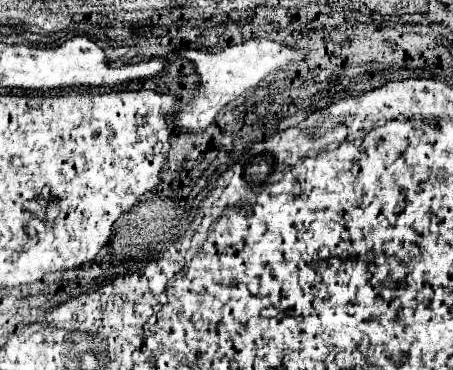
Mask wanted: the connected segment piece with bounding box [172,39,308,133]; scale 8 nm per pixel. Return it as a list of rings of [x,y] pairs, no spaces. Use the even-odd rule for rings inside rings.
[[[250,39],[242,45],[228,47],[220,53],[208,53],[208,51],[198,51],[198,49],[190,49],[190,47],[172,49],[172,53],[178,53],[184,59],[188,59],[196,67],[196,73],[198,73],[196,97],[188,105],[180,107],[180,111],[174,117],[174,125],[178,129],[182,129],[184,133],[194,133],[194,131],[206,129],[226,103],[236,99],[244,91],[256,87],[272,69],[280,69],[280,67],[286,67],[288,63],[302,61],[308,55],[306,49],[296,51],[296,49],[284,47],[284,45],[280,45],[276,41],[268,41],[268,39]]]

